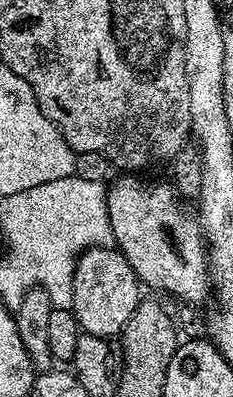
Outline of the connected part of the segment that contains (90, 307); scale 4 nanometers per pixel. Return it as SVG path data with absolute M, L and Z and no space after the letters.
M93 246L77 259L77 267L73 273L73 314L77 324L84 333L110 340L116 339L124 330L127 320L135 312L135 308L143 301L142 283L137 281L137 273L127 264L120 250L105 246Z

